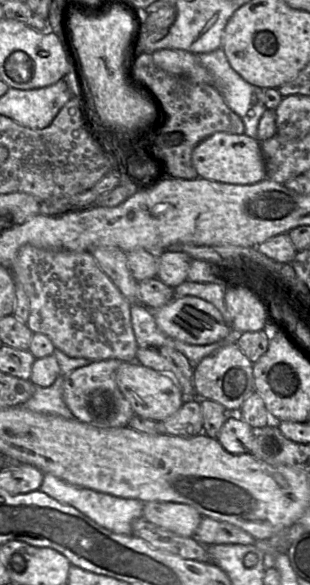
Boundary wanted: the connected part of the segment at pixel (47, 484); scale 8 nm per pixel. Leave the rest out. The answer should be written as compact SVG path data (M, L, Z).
M49 473L44 474L39 491L44 492L63 504L76 508L98 525L117 534L133 535L133 521L143 518L142 513L144 502L138 499L117 497L89 488L75 486Z

